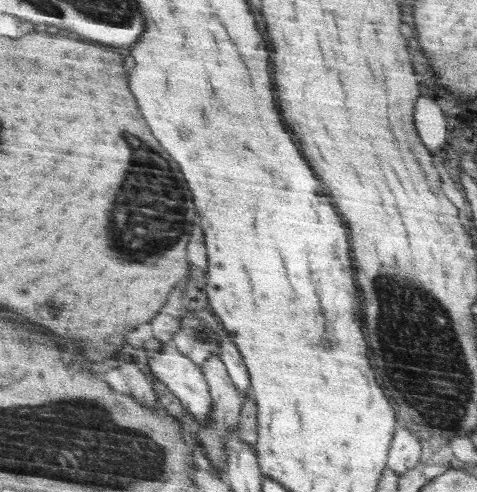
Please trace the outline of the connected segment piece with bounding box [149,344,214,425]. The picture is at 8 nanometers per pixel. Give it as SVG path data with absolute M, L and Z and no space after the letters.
M172 344L154 355L154 358L149 361L149 366L151 367L151 372L162 382L165 382L189 412L196 416L198 424L207 425L209 423L211 412L214 408L214 399L210 383L201 365Z

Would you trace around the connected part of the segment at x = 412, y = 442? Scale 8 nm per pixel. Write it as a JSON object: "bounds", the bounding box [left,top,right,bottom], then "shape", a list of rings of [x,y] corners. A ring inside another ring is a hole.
{"bounds":[388,428,424,476],"shape":[[[406,428],[396,431],[395,440],[392,442],[391,456],[388,457],[388,469],[402,476],[406,471],[416,467],[416,463],[424,459],[420,439],[410,434]]]}

